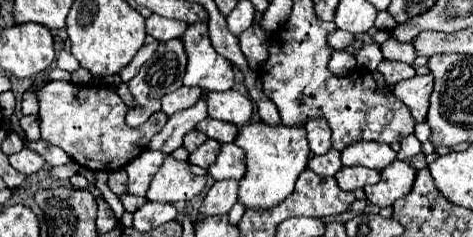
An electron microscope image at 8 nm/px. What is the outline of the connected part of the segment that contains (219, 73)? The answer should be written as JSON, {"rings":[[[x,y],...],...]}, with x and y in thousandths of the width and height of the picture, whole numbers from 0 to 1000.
{"rings":[[[438,80],[400,105],[395,139],[387,148],[387,181],[400,249],[387,359],[416,359],[433,384],[480,384],[493,367],[488,266],[450,207]]]}

